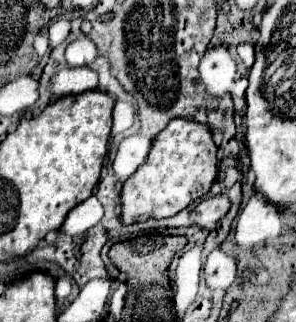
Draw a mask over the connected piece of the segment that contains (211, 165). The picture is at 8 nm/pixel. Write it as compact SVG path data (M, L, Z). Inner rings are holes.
M170 120L170 124L154 138L148 160L126 180L122 188L122 222L134 224L148 218L170 218L194 200L210 192L218 174L216 144L212 130L196 120Z

